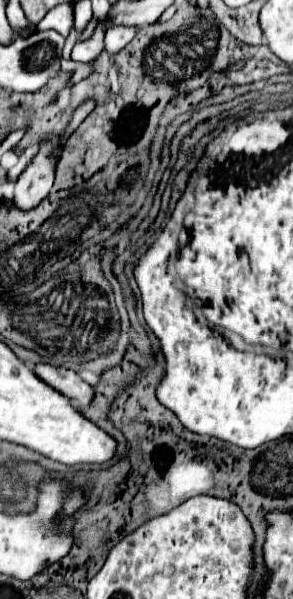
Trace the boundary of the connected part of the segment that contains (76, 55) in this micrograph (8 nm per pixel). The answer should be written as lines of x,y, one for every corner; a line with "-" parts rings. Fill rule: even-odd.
98,26
98,30
94,32
94,36
86,42
78,42
72,48
70,58
74,62
94,62
98,58
98,54
104,50
104,28

